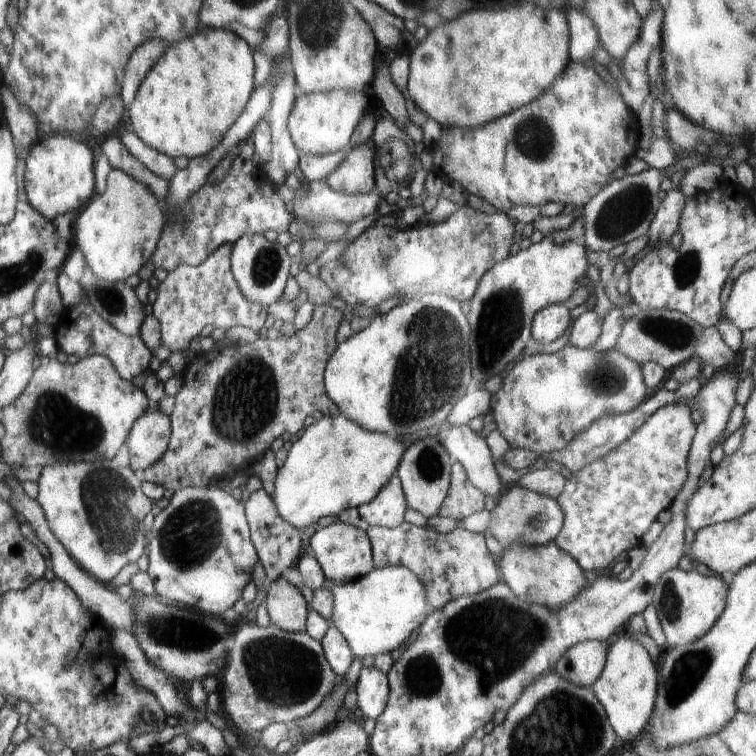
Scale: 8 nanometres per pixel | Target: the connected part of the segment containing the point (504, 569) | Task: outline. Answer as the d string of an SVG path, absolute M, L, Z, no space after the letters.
M553 542L541 546L515 543L508 548L504 547L500 558L500 572L505 584L518 598L552 610L558 610L572 602L588 582L576 560Z

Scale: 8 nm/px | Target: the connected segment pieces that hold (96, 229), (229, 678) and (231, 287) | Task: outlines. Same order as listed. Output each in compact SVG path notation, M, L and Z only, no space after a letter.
M112 169L107 176L106 192L94 196L76 218L76 246L94 276L125 282L151 260L164 228L164 214L156 196L120 169Z
M241 621L240 628L231 638L225 665L224 686L219 694L221 710L231 724L244 734L262 732L274 723L288 723L310 716L324 702L339 678L324 656L321 642L305 632L286 632L274 623L259 626L256 622Z
M222 245L196 266L180 264L172 270L157 287L157 297L153 304L153 315L160 323L161 344L172 352L186 354L190 342L202 334L206 326L228 330L234 326L246 326L257 333L264 326L268 307L250 302L240 292L232 274L230 262L232 245Z

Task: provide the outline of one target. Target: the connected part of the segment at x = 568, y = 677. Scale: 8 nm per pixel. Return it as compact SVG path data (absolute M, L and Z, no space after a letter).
M587 640L579 642L566 651L556 664L556 671L566 682L591 687L604 670L608 642Z

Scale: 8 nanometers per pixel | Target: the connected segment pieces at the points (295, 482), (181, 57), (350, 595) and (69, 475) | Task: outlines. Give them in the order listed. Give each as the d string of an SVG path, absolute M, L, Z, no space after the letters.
M343 414L336 418L323 416L320 420L314 421L312 426L306 427L302 431L302 436L292 443L292 447L287 451L284 464L277 470L271 495L272 502L278 514L288 524L304 531L310 524L315 524L324 516L338 516L342 510L348 510L348 506L358 508L372 502L396 472L405 449L402 442L392 440L380 432L364 430L356 422L344 418Z
M200 24L194 36L168 46L162 58L148 72L136 94L136 100L126 110L126 123L130 130L134 126L134 132L146 146L172 158L186 156L193 159L204 156L222 142L228 129L244 112L255 89L254 50L243 38L226 28L214 30Z
M386 566L372 570L354 582L346 584L328 583L328 589L332 592L334 610L332 610L332 624L340 631L340 634L348 642L353 658L364 658L364 656L378 656L388 654L394 649L402 649L411 636L414 635L430 611L428 604L428 582L422 582L412 570L406 566Z
M124 441L124 444L118 450L118 454L114 458L108 460L101 460L96 462L86 462L86 461L67 461L62 460L62 462L56 462L56 464L48 464L42 469L41 475L37 480L38 483L38 496L36 502L42 508L44 516L46 517L48 526L50 530L54 533L54 536L62 543L66 552L72 556L72 560L84 570L88 572L92 578L96 578L98 582L104 584L110 584L114 577L128 564L136 562L142 554L148 550L148 537L149 535L144 532L144 518L146 514L151 511L156 511L153 501L151 501L145 494L142 492L142 481L137 477L137 474L130 468L129 463L129 450L128 450L128 441Z

